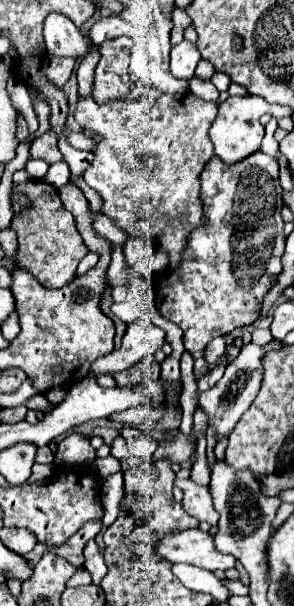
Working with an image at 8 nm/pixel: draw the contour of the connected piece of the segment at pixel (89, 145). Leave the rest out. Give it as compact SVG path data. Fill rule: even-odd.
M64 127L64 133L66 133L66 139L68 139L68 143L72 145L72 147L76 147L76 149L84 149L84 151L94 151L94 141L90 139L90 137L86 137L86 135L82 135L82 133L74 133L74 131L70 131L68 127Z

